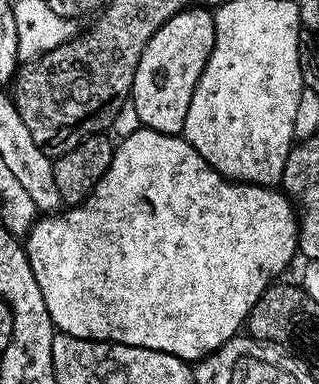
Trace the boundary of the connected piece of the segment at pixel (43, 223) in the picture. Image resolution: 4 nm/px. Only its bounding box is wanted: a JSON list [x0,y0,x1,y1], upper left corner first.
[23,127,299,361]

